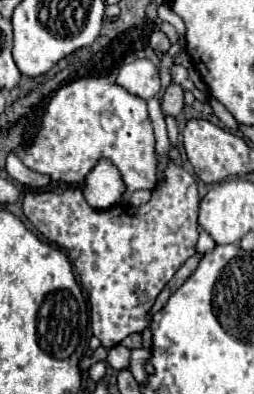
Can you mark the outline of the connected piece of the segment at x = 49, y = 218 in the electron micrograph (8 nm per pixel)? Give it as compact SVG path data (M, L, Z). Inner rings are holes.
M169 161L163 173L163 183L153 189L151 201L133 207L133 205L113 205L111 209L97 211L87 205L81 189L67 187L61 193L57 191L33 191L23 197L23 213L35 225L35 229L51 243L65 249L67 257L75 265L83 287L89 293L91 303L91 331L101 341L105 349L119 345L125 337L133 333L143 333L151 325L151 307L155 305L157 295L165 289L175 271L195 255L195 245L199 239L199 187L197 179L179 163Z

